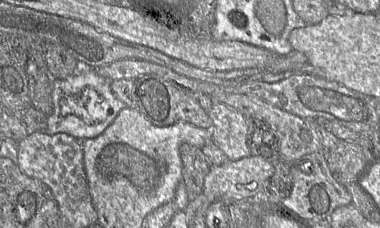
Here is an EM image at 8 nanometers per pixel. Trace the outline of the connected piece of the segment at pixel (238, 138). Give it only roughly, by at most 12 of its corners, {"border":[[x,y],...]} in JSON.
{"border":[[204,93],[212,141],[234,161],[251,155],[250,120]]}

